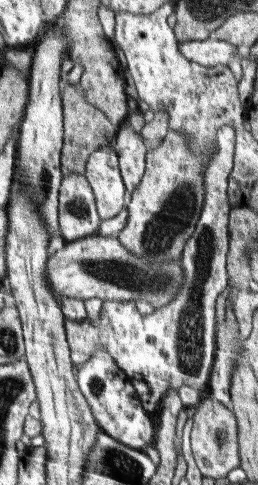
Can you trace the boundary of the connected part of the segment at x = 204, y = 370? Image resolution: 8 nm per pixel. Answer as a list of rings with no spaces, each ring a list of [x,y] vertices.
[[[224,126],[217,133],[220,151],[204,172],[204,208],[196,224],[194,235],[187,241],[180,256],[184,268],[182,288],[176,298],[152,314],[140,314],[134,300],[126,302],[104,301],[100,320],[86,318],[82,322],[66,320],[67,340],[70,342],[71,360],[78,366],[92,358],[92,351],[108,351],[116,365],[127,376],[140,374],[149,386],[149,392],[160,400],[168,387],[192,386],[206,394],[210,384],[210,368],[218,340],[214,340],[216,298],[228,287],[228,249],[231,243],[229,223],[231,205],[228,204],[228,181],[233,170],[236,130]]]

